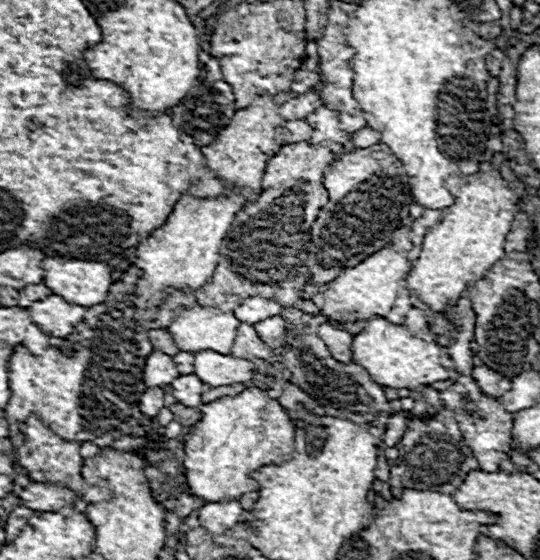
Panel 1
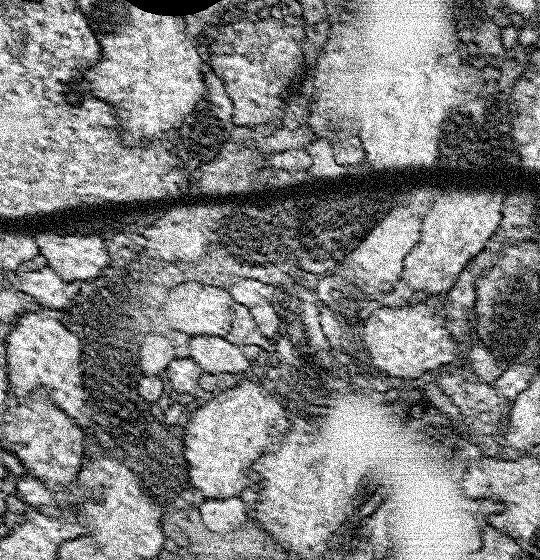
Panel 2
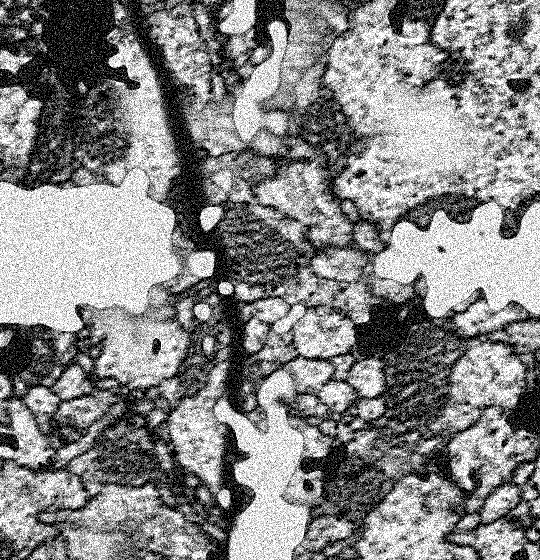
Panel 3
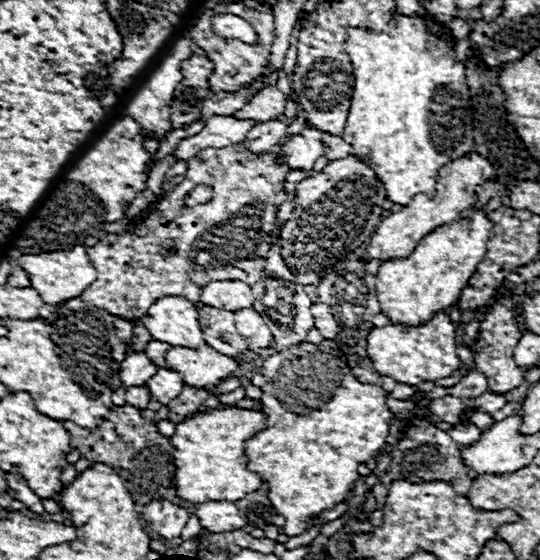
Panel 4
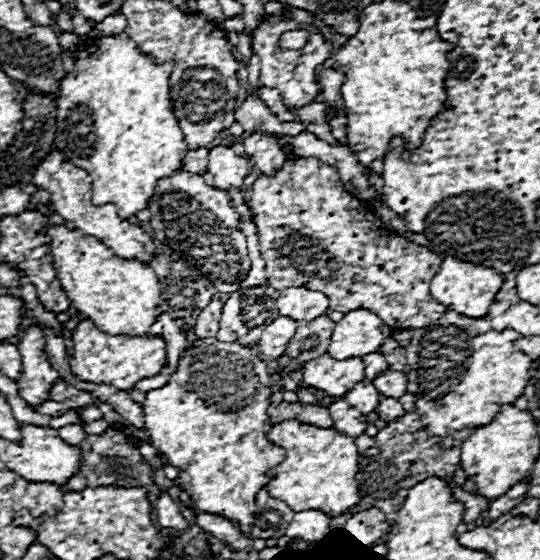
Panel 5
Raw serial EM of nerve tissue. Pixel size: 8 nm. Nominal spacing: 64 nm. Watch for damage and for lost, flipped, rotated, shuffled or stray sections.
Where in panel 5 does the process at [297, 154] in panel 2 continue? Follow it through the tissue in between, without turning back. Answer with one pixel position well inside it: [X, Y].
[264, 151]

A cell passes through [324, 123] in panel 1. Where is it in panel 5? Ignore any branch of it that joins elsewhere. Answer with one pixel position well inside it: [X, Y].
[229, 171]

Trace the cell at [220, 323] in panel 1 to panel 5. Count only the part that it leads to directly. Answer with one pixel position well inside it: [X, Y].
[359, 333]

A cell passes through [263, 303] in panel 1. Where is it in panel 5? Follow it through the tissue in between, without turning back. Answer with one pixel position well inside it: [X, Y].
[297, 302]

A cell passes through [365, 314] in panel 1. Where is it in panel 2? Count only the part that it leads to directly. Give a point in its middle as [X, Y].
[379, 264]

